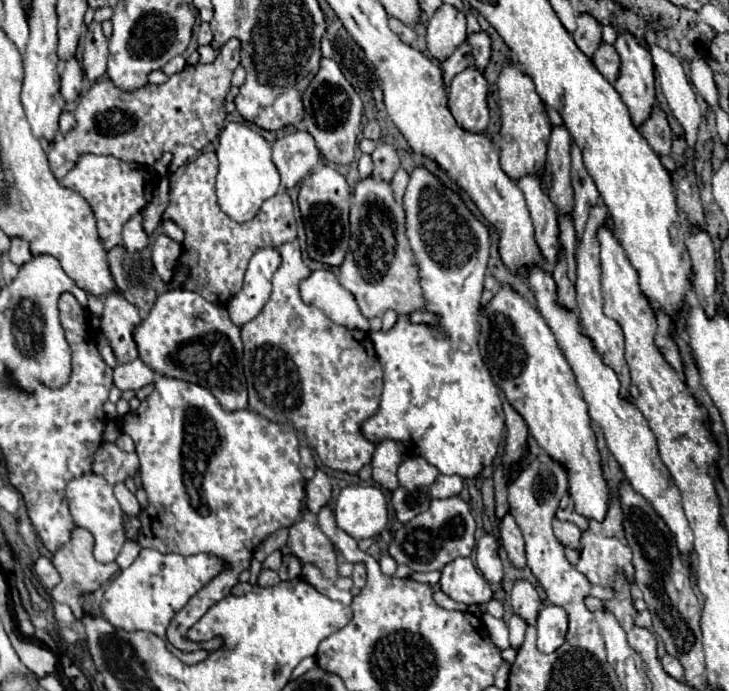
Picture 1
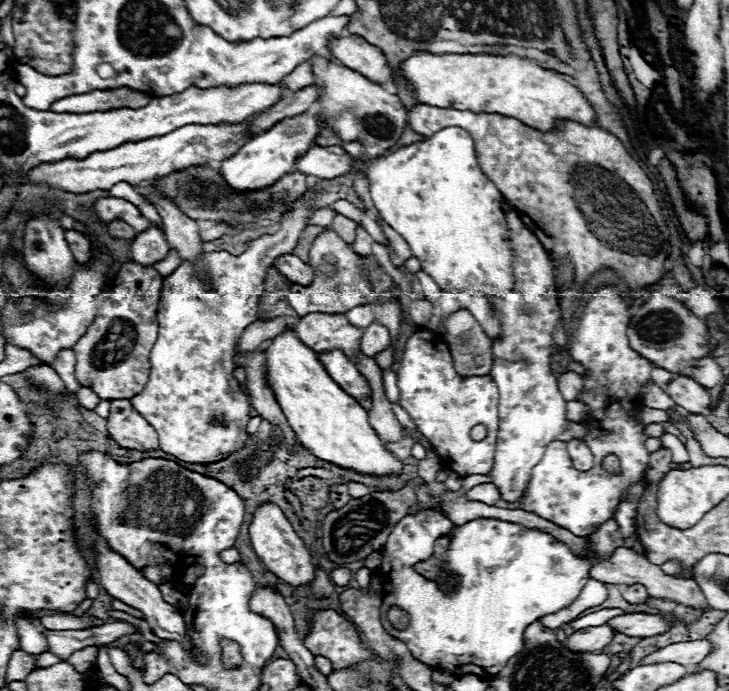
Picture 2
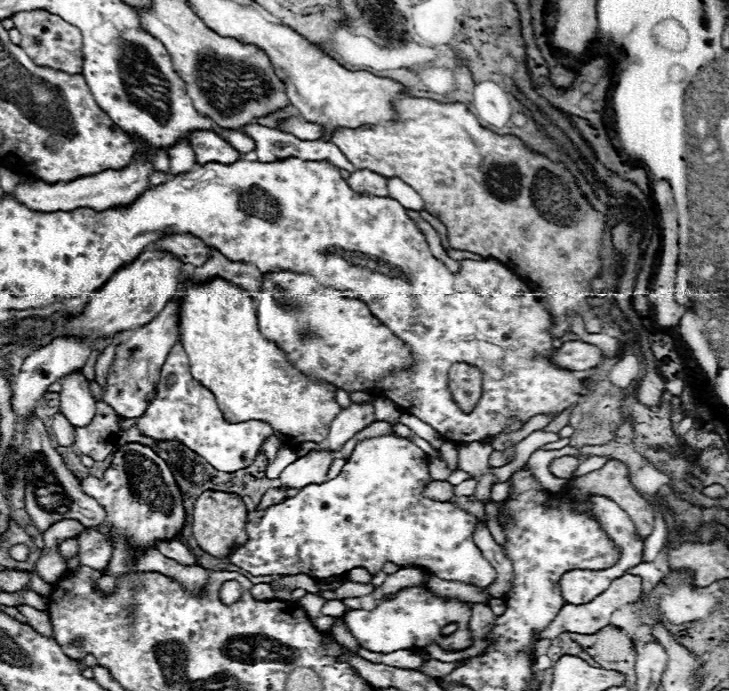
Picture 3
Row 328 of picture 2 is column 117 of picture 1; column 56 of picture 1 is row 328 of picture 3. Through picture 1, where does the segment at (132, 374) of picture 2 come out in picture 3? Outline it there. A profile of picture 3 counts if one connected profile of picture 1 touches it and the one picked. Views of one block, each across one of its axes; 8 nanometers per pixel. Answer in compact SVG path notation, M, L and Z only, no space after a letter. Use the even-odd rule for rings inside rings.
M174 296L172 300L166 302L164 310L154 320L134 330L128 342L116 346L116 354L106 376L106 388L102 400L108 402L108 406L112 406L122 418L142 416L150 404L148 400L156 394L156 382L160 380L162 364L178 338L178 314L180 314L180 296Z

